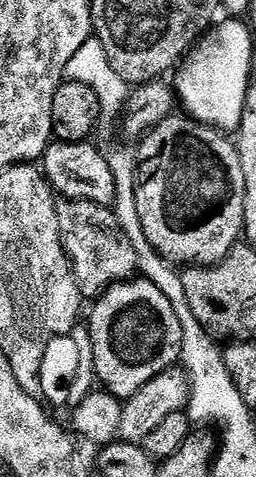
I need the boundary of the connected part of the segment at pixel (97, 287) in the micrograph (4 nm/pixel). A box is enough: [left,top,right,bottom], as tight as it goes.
[56,200,139,298]

